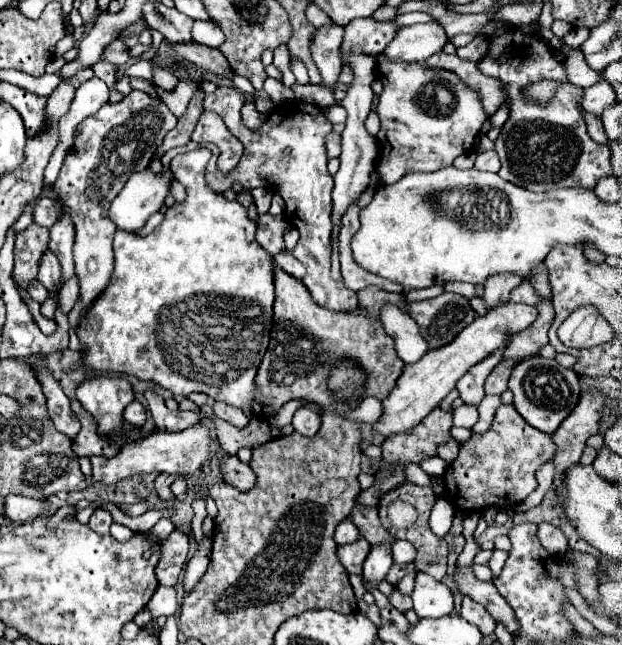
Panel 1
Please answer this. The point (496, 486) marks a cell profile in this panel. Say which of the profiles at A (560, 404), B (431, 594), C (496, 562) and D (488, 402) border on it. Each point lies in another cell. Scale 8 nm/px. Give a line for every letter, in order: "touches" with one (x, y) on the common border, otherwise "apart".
A: touches (528, 422)
B: apart
C: apart
D: touches (491, 421)

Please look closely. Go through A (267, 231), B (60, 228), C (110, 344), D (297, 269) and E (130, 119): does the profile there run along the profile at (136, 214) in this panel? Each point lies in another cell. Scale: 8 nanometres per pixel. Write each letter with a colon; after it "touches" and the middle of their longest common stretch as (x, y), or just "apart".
A: apart
B: apart
C: touches (126, 232)
D: apart
E: touches (118, 194)

